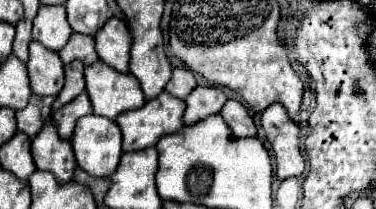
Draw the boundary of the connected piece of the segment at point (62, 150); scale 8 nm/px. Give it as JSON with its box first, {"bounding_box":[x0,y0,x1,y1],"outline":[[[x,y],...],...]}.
{"bounding_box":[33,121,77,183],"outline":[[[53,121],[45,125],[45,129],[33,139],[33,159],[37,167],[55,175],[59,183],[69,183],[73,179],[73,171],[77,161],[73,157],[73,149],[69,141],[61,141],[57,137],[57,129],[53,129]]]}

